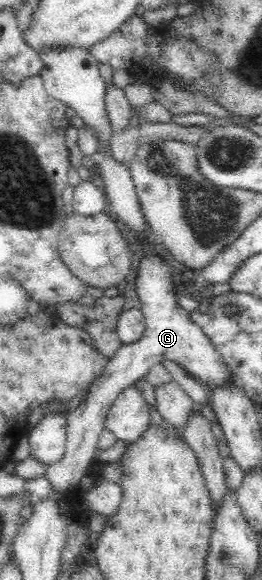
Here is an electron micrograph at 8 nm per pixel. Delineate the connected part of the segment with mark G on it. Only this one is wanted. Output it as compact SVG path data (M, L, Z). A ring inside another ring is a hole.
M144 254L140 260L133 289L142 303L140 310L146 320L146 329L138 341L122 344L122 347L114 353L114 357L107 361L102 375L90 385L86 398L74 411L66 414L67 440L64 455L60 461L49 465L44 473L54 486L54 492L62 494L62 497L71 487L82 481L85 469L94 461L98 449L98 436L105 428L106 413L110 405L116 401L123 389L144 378L152 365L160 364L165 359L175 361L183 367L185 373L193 377L194 383L206 383L208 389L212 387L222 389L222 385L228 383L240 386L239 379L234 378L235 373L230 370L226 361L222 360L222 354L214 348L212 340L191 320L189 312L178 305L171 271L170 265L158 255Z

